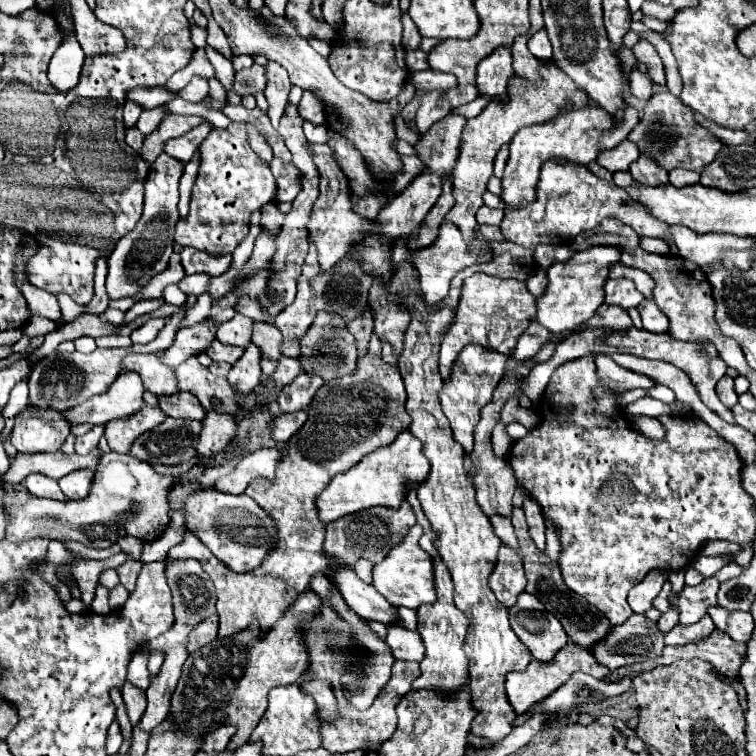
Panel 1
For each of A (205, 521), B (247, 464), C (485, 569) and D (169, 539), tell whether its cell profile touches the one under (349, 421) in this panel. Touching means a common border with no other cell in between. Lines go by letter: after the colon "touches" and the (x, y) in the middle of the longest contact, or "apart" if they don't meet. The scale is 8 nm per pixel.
A: touches (261, 560)
B: touches (268, 479)
C: touches (406, 396)
D: touches (176, 544)

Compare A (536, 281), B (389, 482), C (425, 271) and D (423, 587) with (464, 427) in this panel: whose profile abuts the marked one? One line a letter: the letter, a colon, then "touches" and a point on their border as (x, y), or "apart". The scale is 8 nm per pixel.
A: apart
B: apart
C: apart
D: apart

